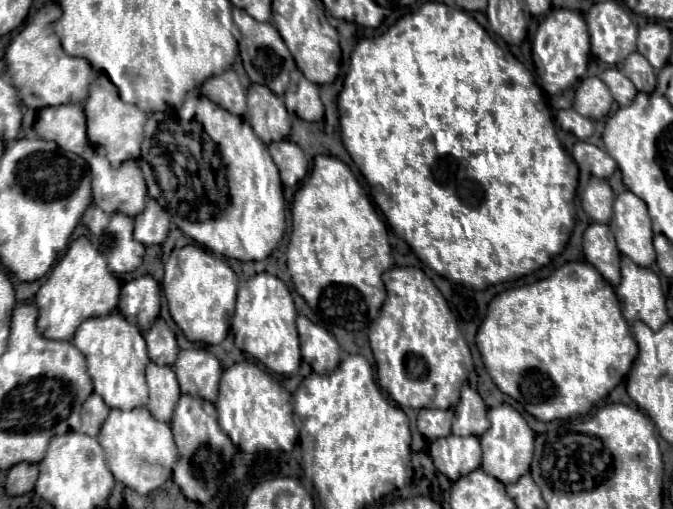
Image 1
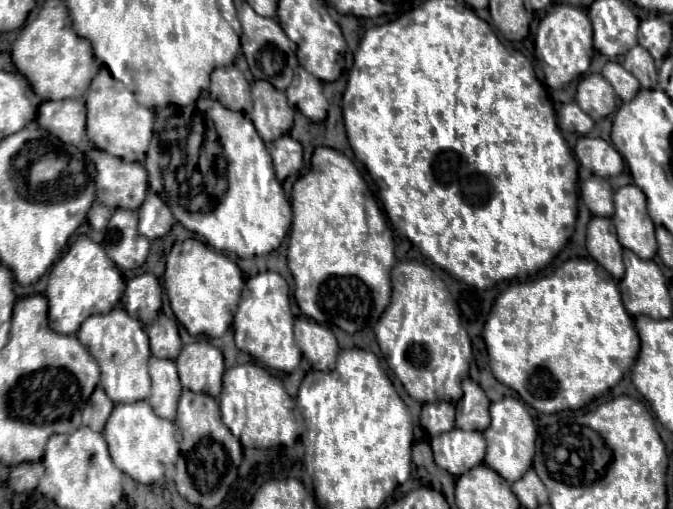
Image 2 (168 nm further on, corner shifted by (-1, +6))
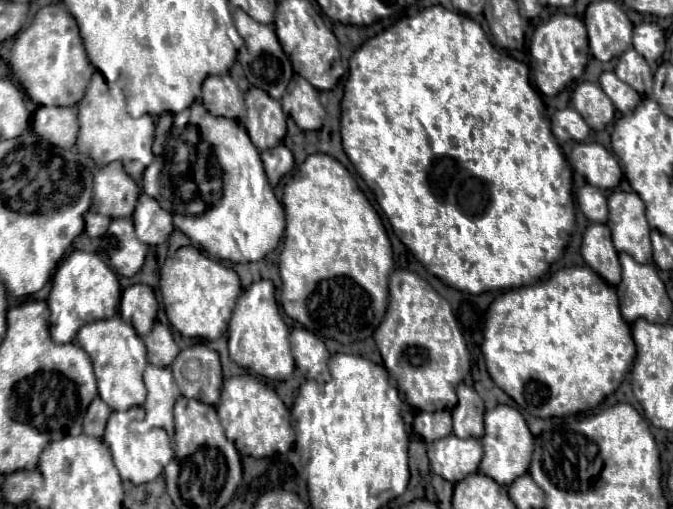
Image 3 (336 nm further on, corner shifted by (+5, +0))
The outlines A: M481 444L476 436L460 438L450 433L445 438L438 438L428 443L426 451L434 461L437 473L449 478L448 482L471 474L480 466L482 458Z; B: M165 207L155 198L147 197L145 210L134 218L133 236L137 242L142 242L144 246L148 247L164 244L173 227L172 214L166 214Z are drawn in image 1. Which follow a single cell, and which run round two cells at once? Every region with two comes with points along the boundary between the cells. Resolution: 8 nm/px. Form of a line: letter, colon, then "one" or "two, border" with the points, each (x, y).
A: one
B: one

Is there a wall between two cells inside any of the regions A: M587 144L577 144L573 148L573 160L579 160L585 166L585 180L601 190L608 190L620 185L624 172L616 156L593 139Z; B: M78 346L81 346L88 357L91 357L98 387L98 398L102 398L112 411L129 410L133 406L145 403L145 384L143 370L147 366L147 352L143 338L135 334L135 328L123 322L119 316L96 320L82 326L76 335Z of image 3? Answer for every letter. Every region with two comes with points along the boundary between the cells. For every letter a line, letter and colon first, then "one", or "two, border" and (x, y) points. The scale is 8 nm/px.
A: one
B: one

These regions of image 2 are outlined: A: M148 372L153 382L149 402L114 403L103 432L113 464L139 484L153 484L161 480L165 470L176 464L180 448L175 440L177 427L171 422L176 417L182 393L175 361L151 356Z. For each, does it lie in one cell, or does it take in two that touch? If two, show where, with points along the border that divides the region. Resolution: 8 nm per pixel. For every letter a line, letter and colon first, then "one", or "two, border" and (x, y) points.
A: two, border (147, 403), (160, 417), (170, 420)

